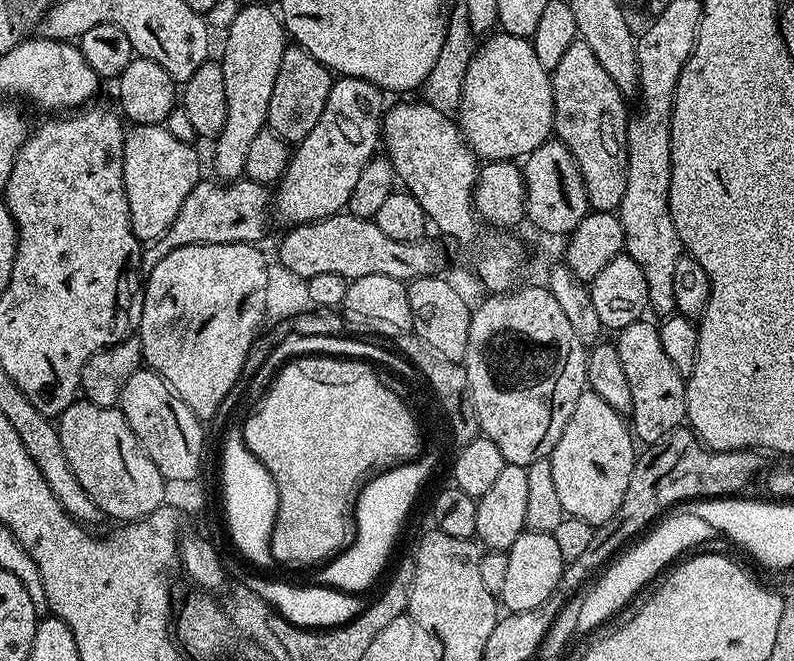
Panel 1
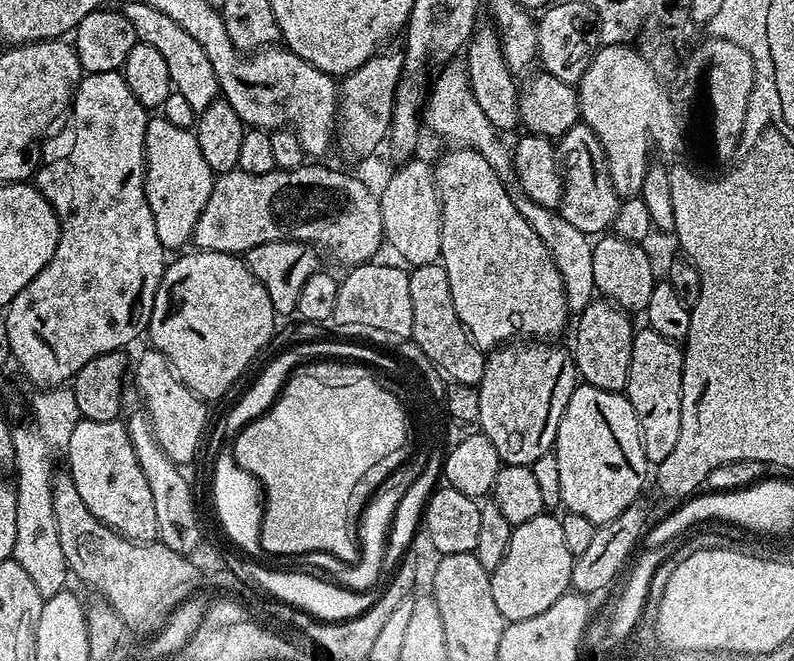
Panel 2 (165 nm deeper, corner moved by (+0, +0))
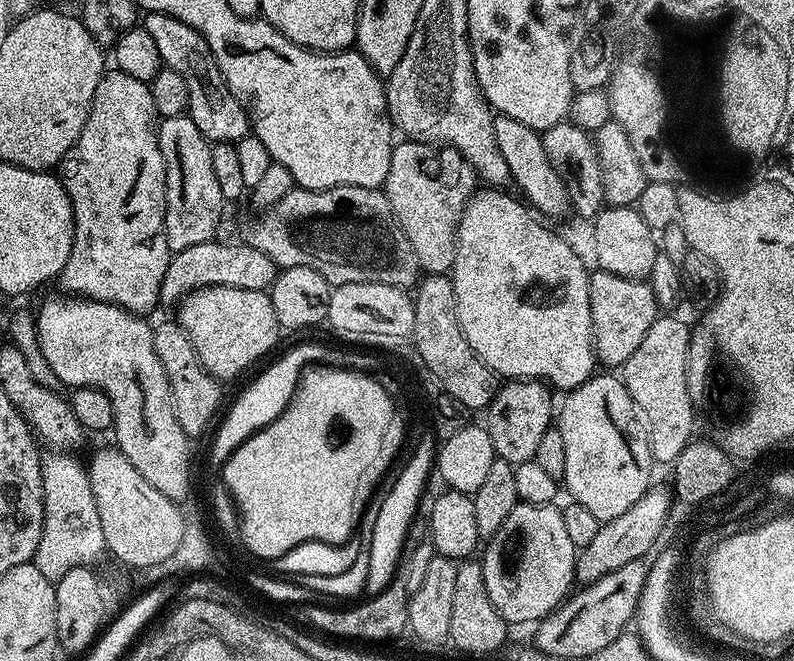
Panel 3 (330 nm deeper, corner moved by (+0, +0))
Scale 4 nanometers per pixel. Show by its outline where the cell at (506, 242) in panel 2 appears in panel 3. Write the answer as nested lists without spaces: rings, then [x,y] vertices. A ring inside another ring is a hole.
[[[480,190],[468,199],[468,205],[464,207],[456,235],[456,257],[452,263],[450,279],[456,295],[456,313],[458,314],[458,322],[462,326],[462,334],[466,334],[466,342],[470,342],[474,354],[478,354],[480,361],[492,369],[497,377],[513,380],[539,380],[553,389],[571,390],[577,388],[580,384],[585,384],[587,380],[592,379],[598,368],[596,346],[592,336],[592,303],[590,302],[590,286],[588,285],[590,268],[584,265],[583,258],[558,233],[551,232],[544,225],[547,223],[523,199],[517,198],[515,200],[514,197],[507,196],[504,190],[486,191],[490,192]]]

